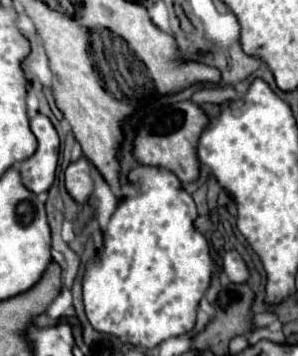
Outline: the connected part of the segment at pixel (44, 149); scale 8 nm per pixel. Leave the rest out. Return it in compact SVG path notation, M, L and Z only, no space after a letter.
M35 115L31 119L31 131L37 137L37 151L19 165L23 185L33 193L43 193L51 187L59 157L59 137L55 127L45 115Z

